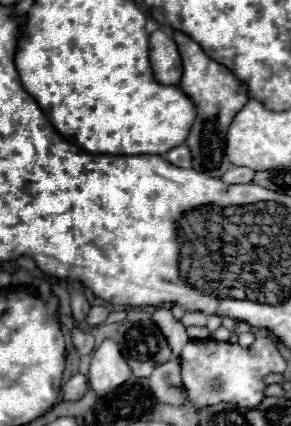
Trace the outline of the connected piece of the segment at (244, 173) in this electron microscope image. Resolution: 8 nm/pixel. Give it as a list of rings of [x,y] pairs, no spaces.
[[[230,168],[222,176],[222,182],[226,182],[226,184],[248,184],[248,182],[252,182],[252,176],[254,176],[254,170],[250,170],[250,168]]]

